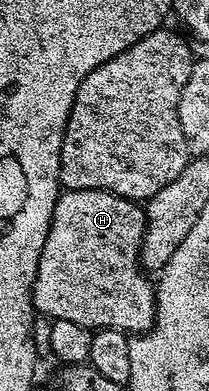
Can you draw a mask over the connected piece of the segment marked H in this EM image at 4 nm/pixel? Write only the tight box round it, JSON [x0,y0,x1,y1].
[32,189,156,335]

